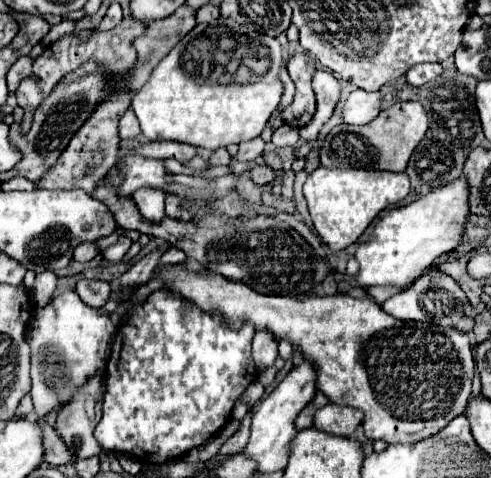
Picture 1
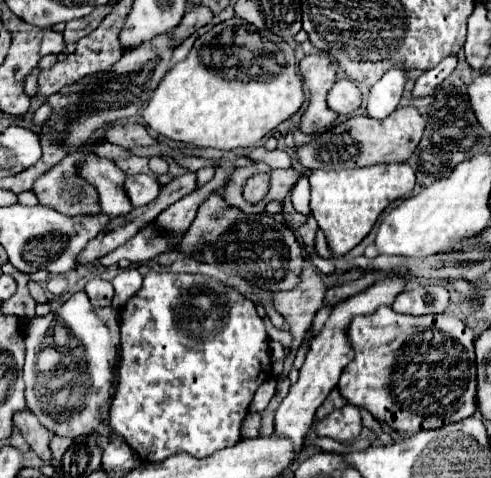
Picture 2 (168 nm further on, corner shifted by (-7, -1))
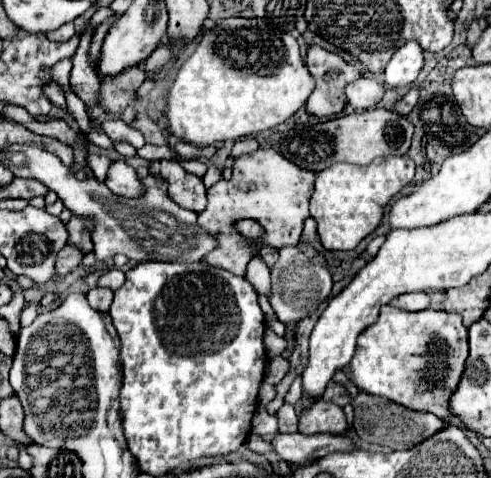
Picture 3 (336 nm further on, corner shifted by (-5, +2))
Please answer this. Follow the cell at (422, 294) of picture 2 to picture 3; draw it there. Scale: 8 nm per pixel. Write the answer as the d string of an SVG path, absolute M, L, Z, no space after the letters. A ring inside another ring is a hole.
M403 293L401 297L395 297L389 305L405 309L405 311L421 311L429 307L429 295L427 293Z

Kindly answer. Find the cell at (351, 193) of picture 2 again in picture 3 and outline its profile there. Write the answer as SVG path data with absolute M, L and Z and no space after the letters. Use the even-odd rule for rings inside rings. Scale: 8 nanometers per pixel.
M379 157L367 167L337 163L317 173L311 197L311 217L317 221L321 243L329 251L351 251L371 235L383 219L385 205L411 183L415 175L413 161L403 157Z

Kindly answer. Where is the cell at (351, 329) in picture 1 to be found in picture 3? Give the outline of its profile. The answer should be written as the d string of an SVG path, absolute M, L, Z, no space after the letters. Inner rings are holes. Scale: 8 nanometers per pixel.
M385 305L381 307L379 321L359 335L351 371L361 391L447 419L451 417L449 397L459 385L467 355L467 329L461 315L435 309L413 313Z

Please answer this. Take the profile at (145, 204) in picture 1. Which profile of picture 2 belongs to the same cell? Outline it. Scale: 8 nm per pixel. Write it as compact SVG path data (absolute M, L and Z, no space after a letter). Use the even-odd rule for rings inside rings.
M139 174L139 176L127 176L125 192L127 192L131 204L135 208L139 208L139 206L147 206L147 204L155 202L161 192L161 186L157 184L155 178Z

